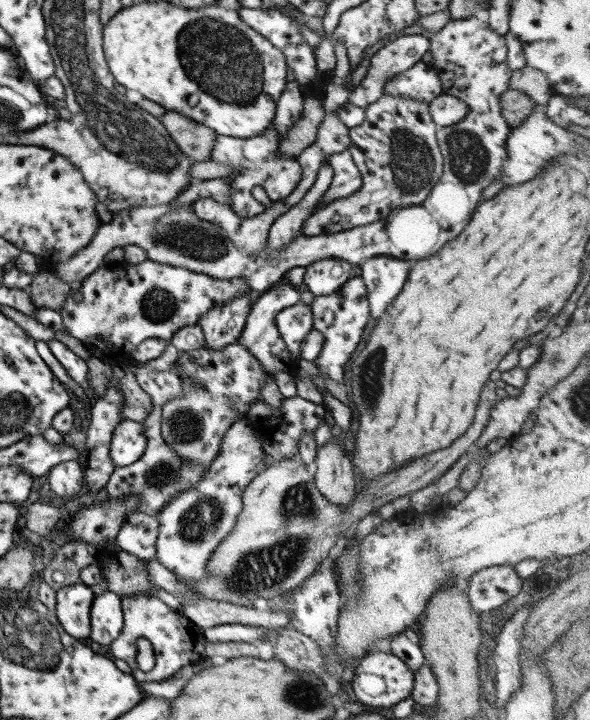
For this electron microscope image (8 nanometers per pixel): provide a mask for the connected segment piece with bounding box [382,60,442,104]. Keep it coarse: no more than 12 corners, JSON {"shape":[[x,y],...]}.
{"shape":[[421,60],[383,86],[383,95],[421,99],[442,93],[437,73]]}

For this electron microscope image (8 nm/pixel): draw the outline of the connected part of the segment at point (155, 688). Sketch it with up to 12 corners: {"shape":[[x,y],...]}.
{"shape":[[208,662],[191,663],[163,681],[140,683],[141,700],[177,697]]}

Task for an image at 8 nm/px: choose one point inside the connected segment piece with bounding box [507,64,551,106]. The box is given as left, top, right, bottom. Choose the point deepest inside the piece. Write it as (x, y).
(534, 84)

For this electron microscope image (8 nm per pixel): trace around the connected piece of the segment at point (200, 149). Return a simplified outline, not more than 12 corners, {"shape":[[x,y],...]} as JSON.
{"shape":[[181,113],[159,121],[179,151],[206,161],[217,133]]}

